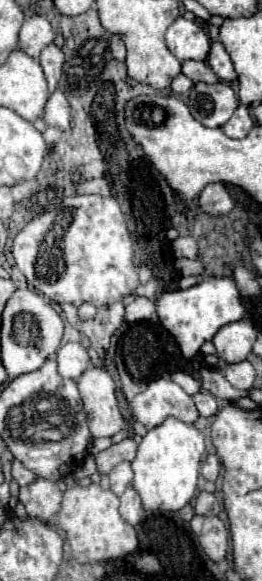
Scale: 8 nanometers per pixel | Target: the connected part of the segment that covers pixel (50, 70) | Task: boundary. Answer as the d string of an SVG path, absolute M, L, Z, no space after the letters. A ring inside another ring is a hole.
M50 43L42 53L40 53L40 65L44 69L44 75L46 75L46 81L48 81L48 87L50 91L56 89L58 85L58 79L62 75L62 65L64 65L64 53L60 47L56 47L56 43Z

